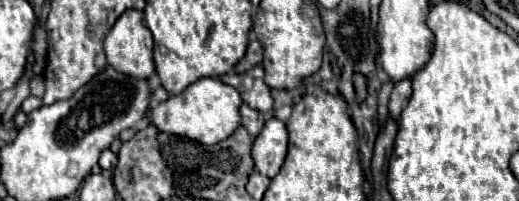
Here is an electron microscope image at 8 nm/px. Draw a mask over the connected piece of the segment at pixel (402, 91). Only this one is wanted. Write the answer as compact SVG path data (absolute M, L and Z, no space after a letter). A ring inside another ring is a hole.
M410 77L394 83L394 91L390 95L390 105L388 105L392 119L396 119L396 121L400 119L400 113L408 105L410 95L412 95L412 79Z

